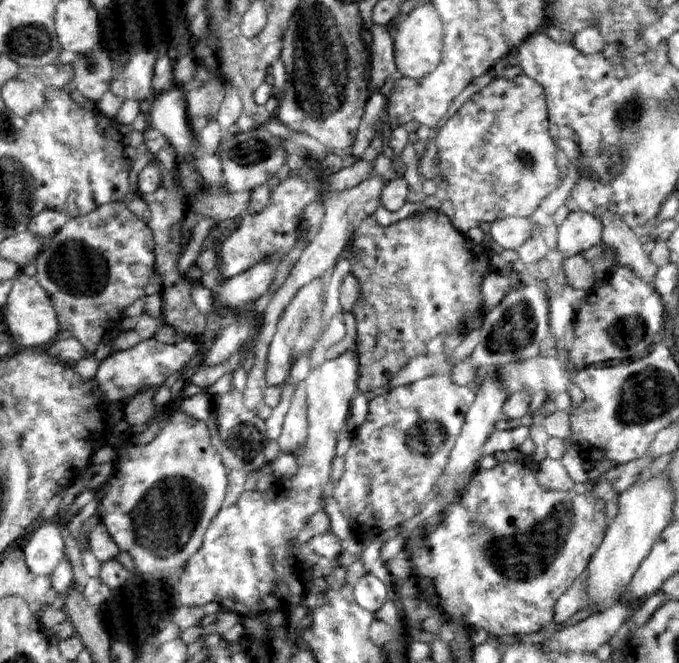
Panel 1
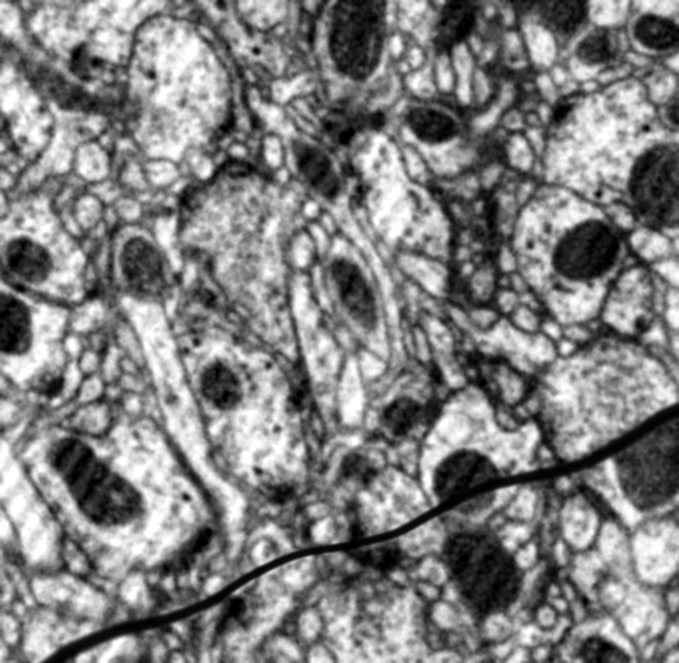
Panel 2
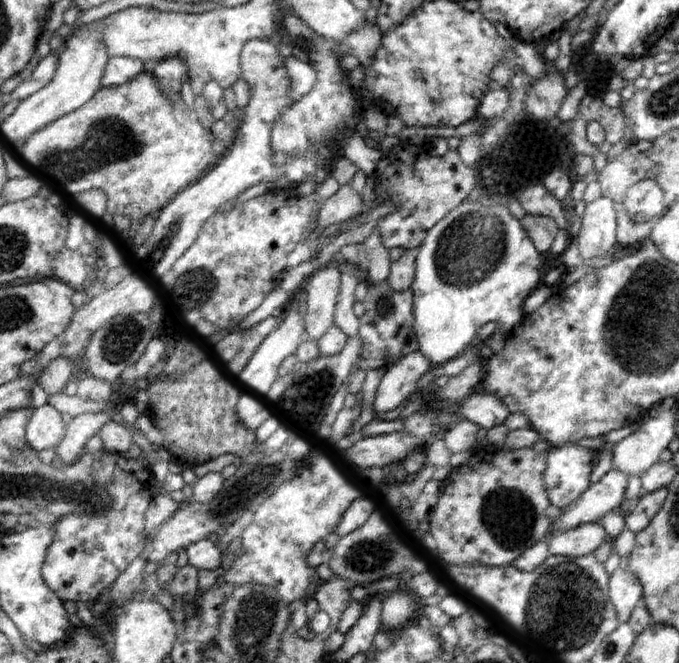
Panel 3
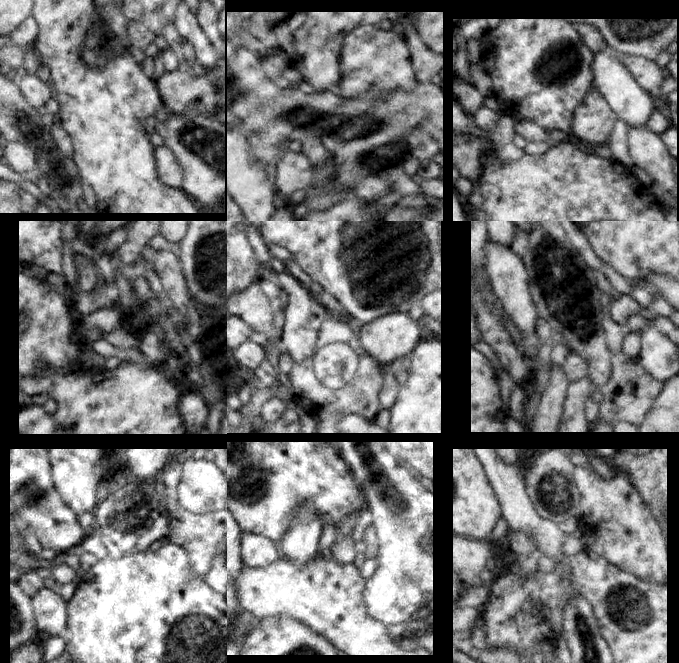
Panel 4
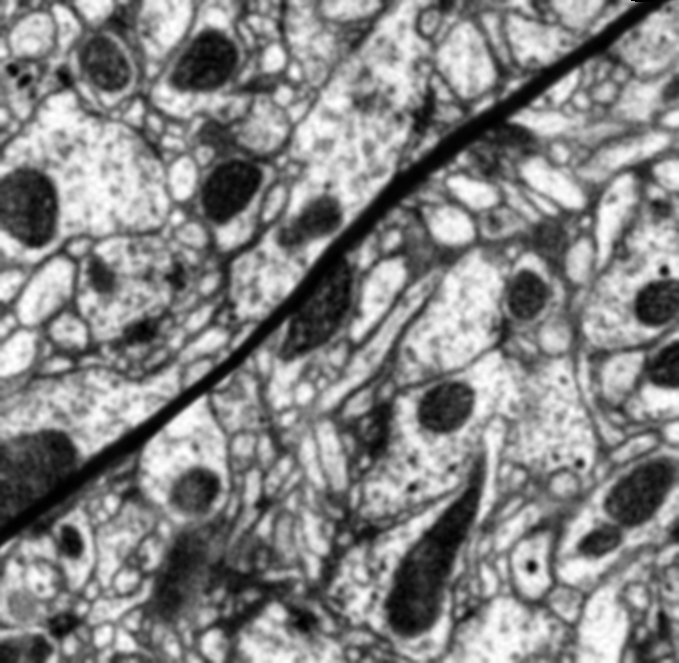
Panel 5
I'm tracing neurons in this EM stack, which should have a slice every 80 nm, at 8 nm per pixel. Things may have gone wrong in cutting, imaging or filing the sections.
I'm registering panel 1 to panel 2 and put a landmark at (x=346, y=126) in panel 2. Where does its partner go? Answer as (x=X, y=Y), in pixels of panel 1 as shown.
(x=327, y=168)

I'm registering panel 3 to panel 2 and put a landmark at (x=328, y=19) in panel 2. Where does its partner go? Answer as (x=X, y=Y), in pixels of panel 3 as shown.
(x=225, y=636)

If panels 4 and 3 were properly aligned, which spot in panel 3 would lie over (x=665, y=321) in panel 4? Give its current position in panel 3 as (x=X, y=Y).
(x=396, y=412)

